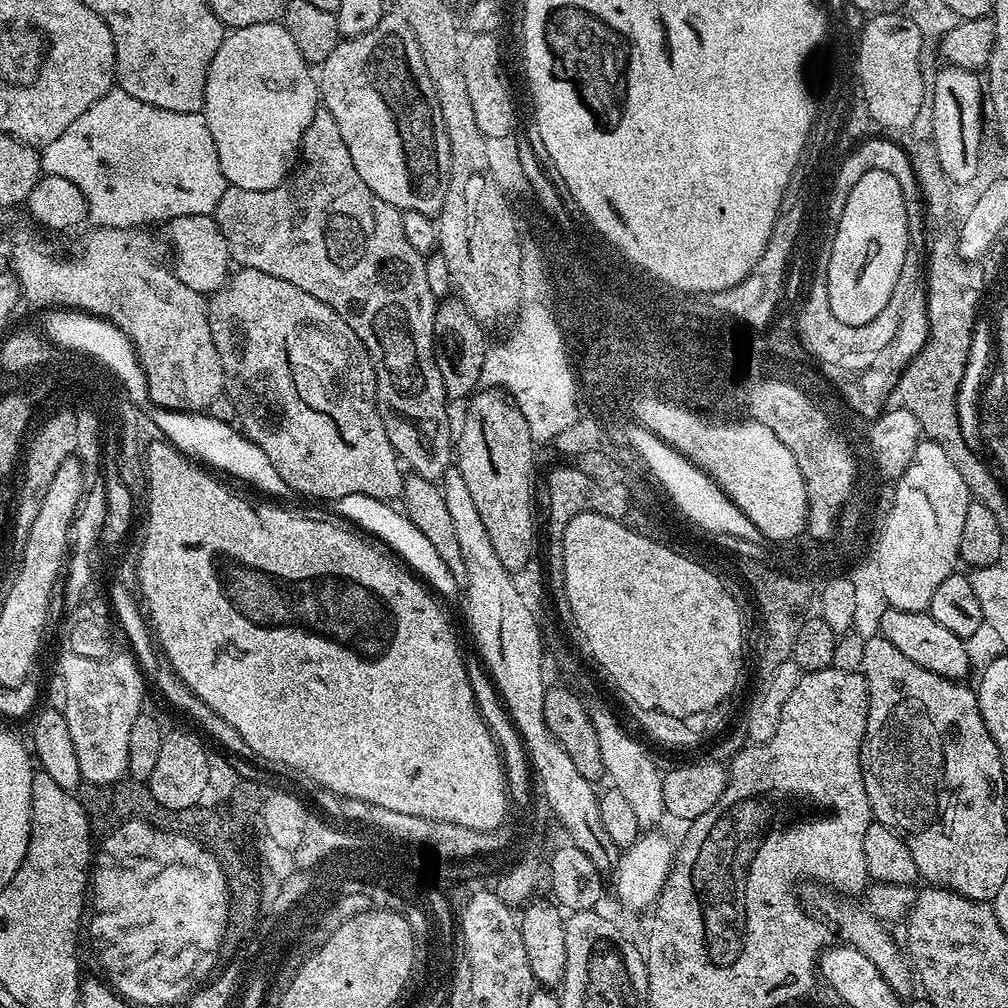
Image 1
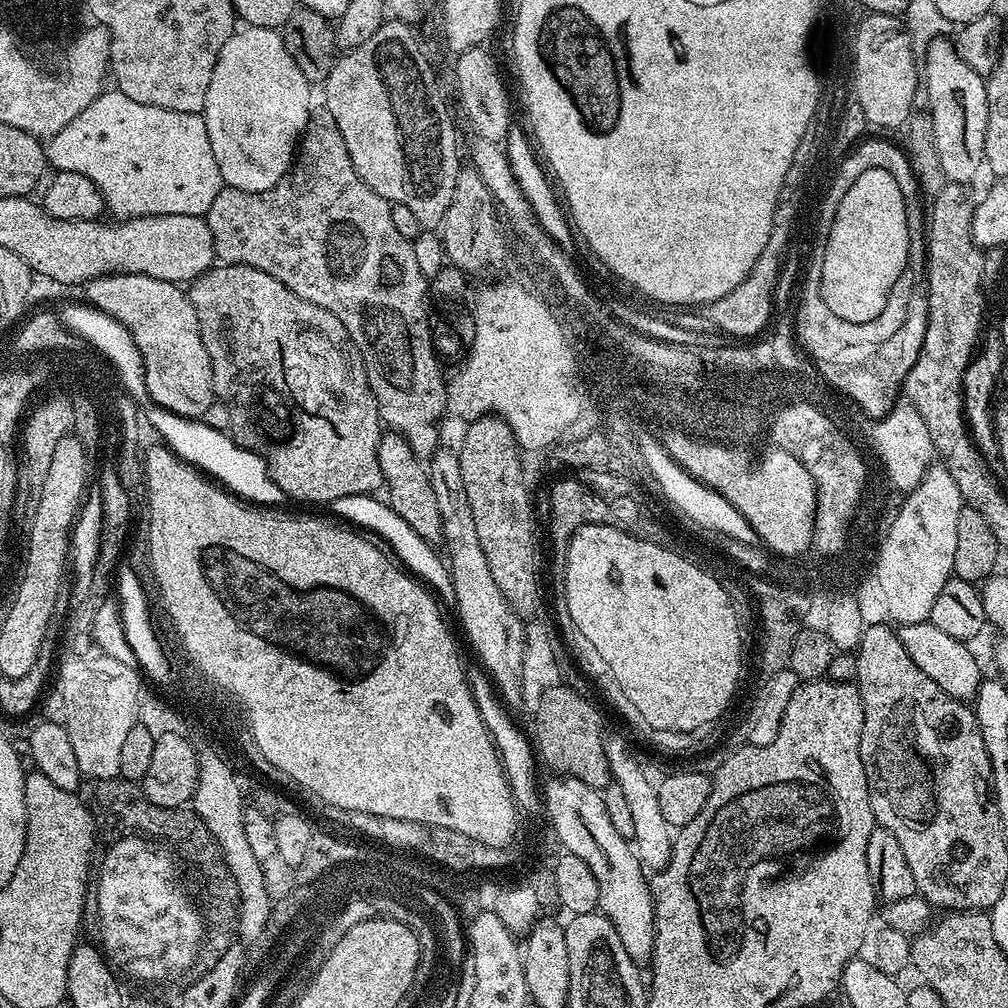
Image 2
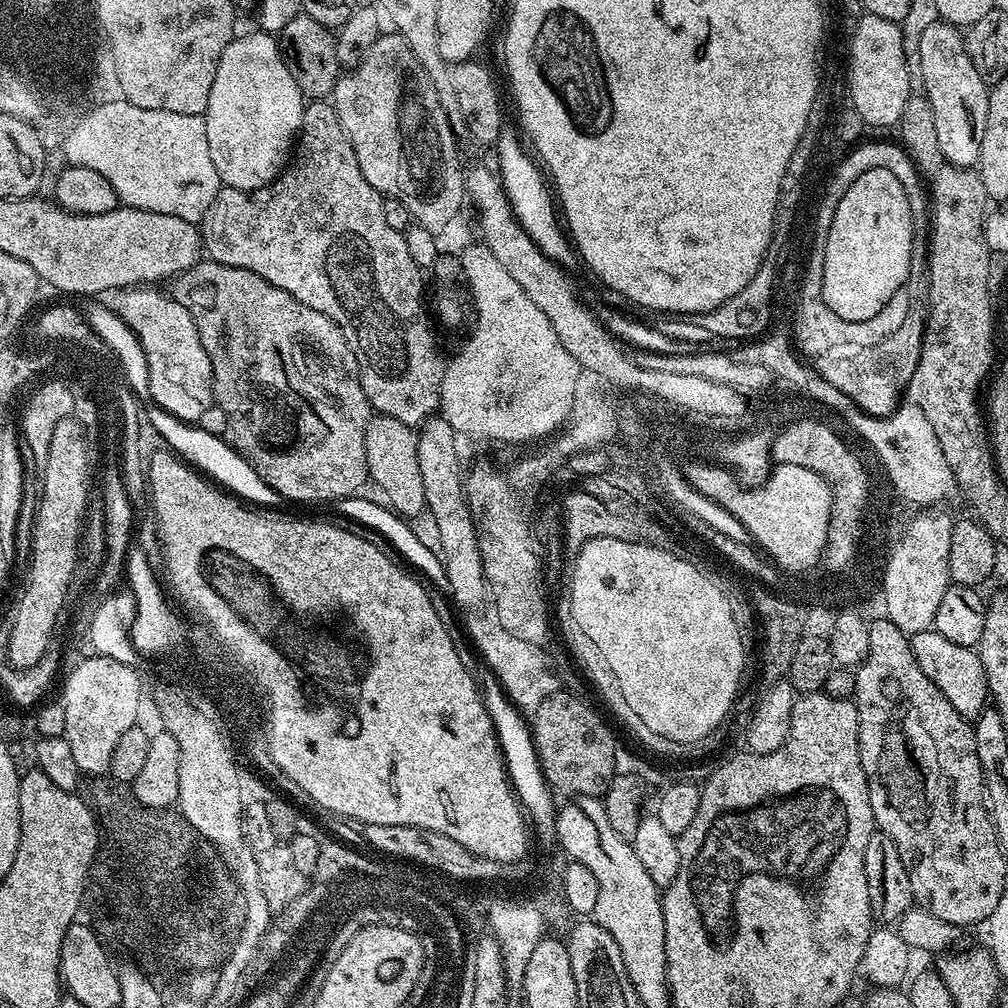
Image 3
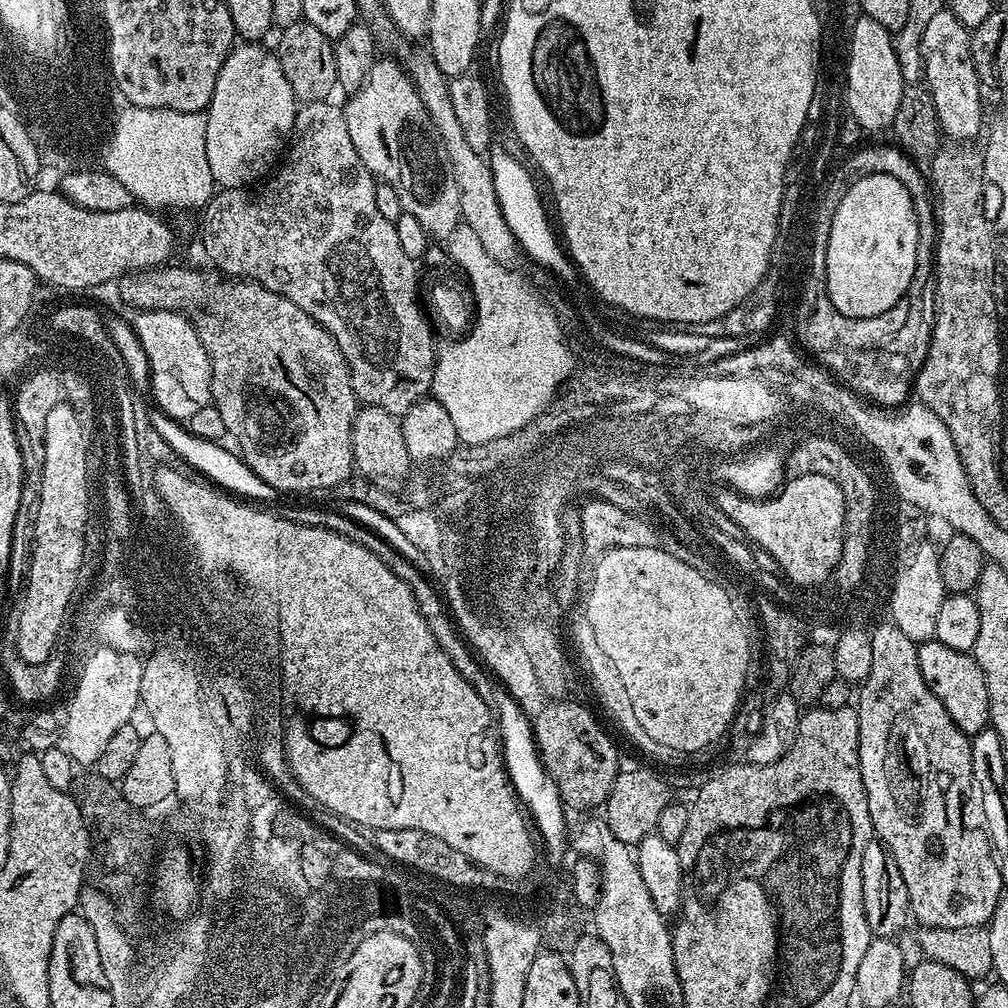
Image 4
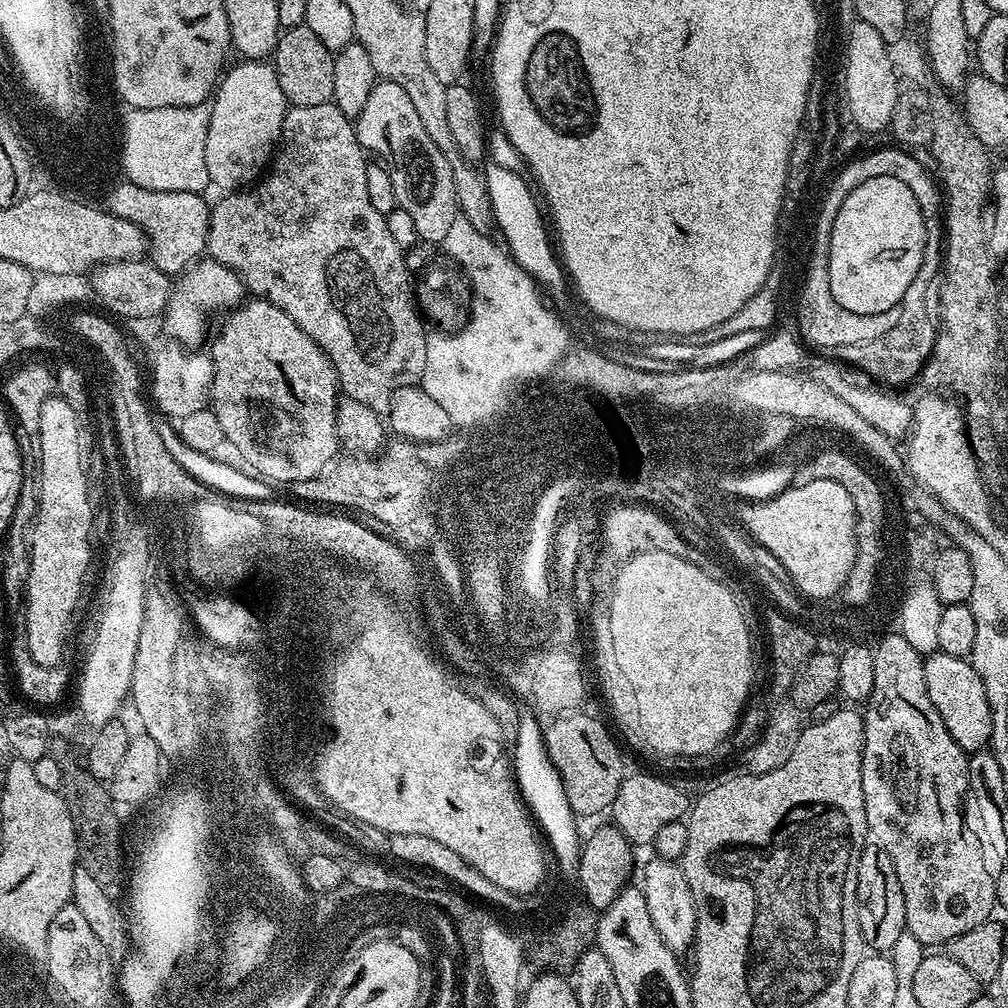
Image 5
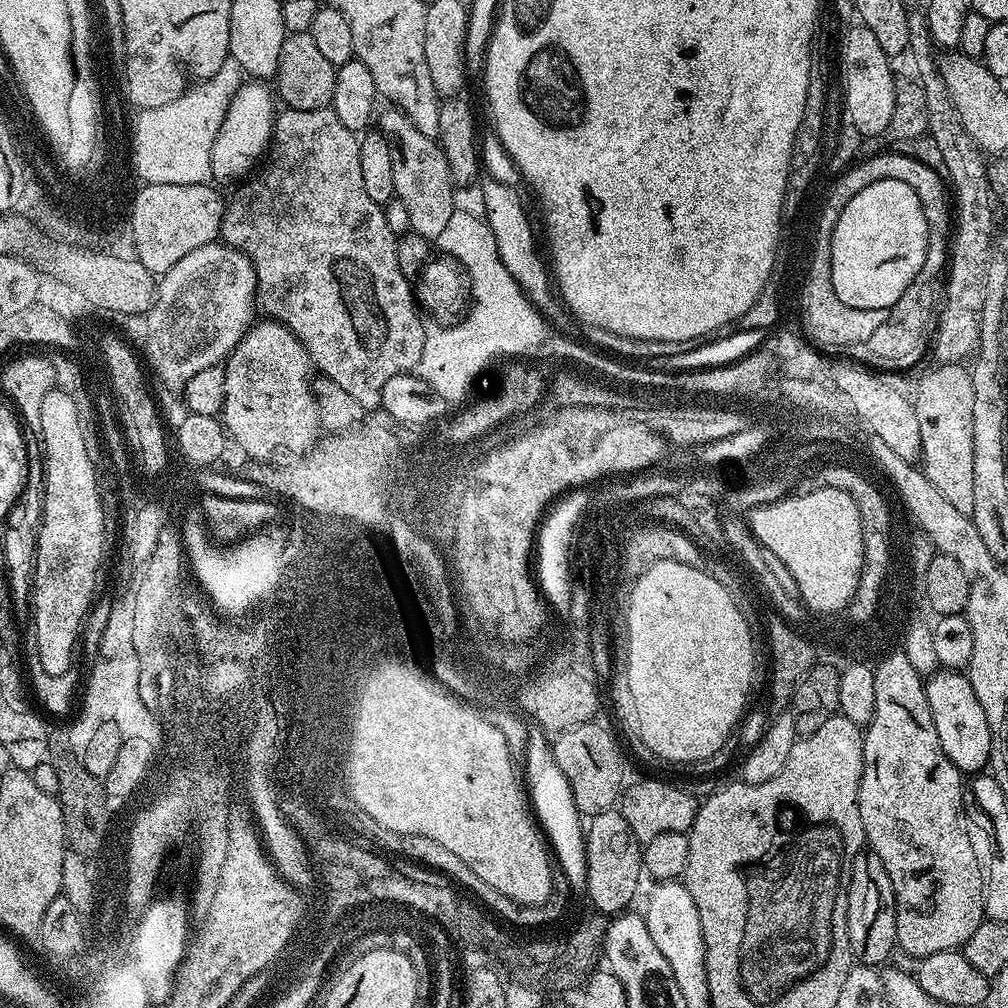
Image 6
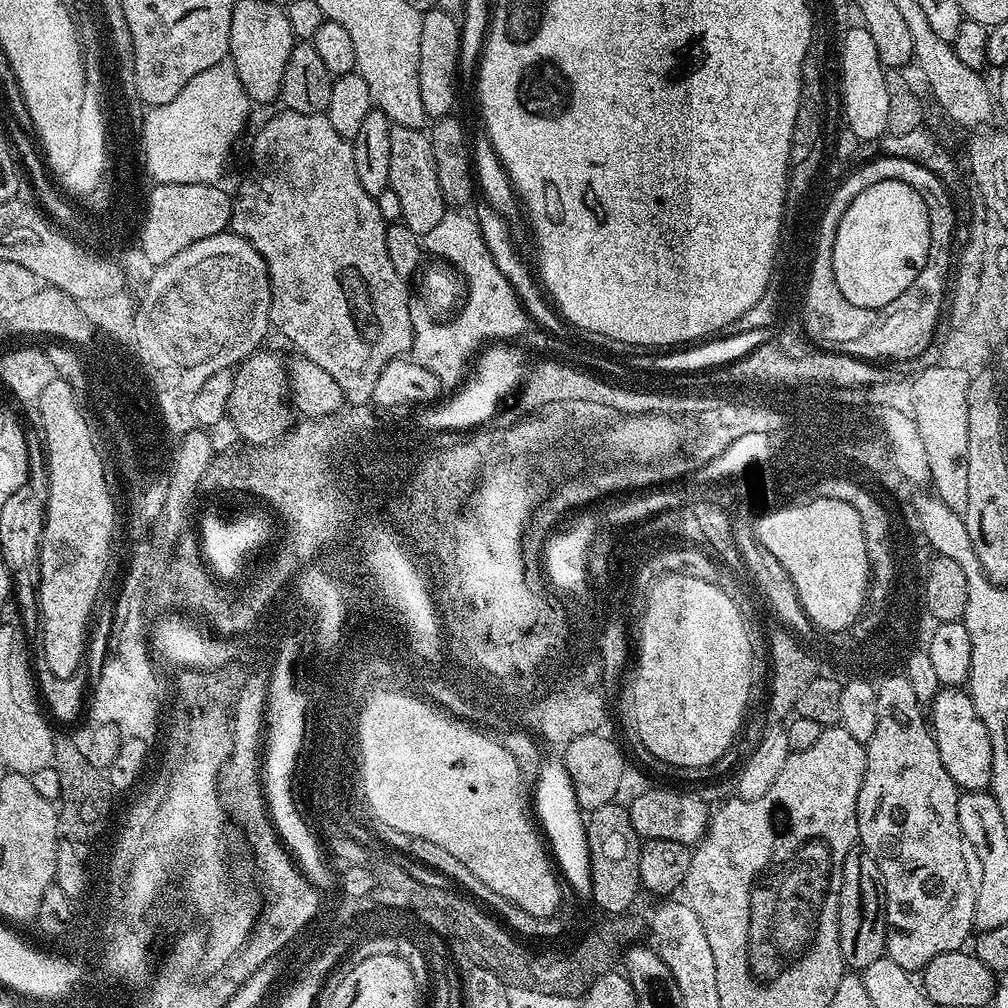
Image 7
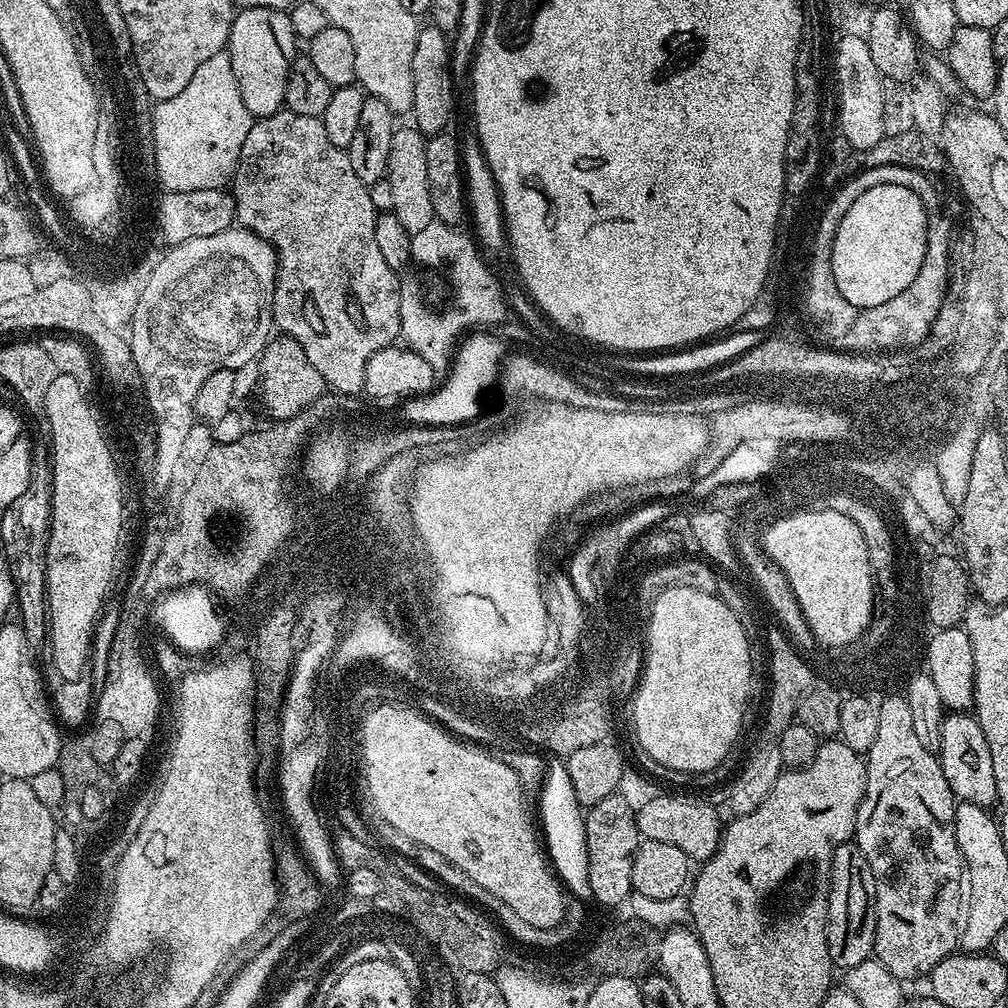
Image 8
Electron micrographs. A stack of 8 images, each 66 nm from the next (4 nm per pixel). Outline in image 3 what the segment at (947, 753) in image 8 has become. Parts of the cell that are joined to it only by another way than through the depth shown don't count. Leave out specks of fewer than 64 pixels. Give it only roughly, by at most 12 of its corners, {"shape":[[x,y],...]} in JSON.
{"shape":[[934,630],[913,632],[912,653],[946,702],[975,721],[989,707],[976,648]]}

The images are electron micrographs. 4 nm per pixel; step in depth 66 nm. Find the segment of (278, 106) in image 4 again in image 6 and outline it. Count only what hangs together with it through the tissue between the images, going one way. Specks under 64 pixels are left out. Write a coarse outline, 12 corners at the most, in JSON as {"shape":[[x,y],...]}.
{"shape":[[241,83],[210,150],[213,181],[243,181],[272,139],[273,89]]}

